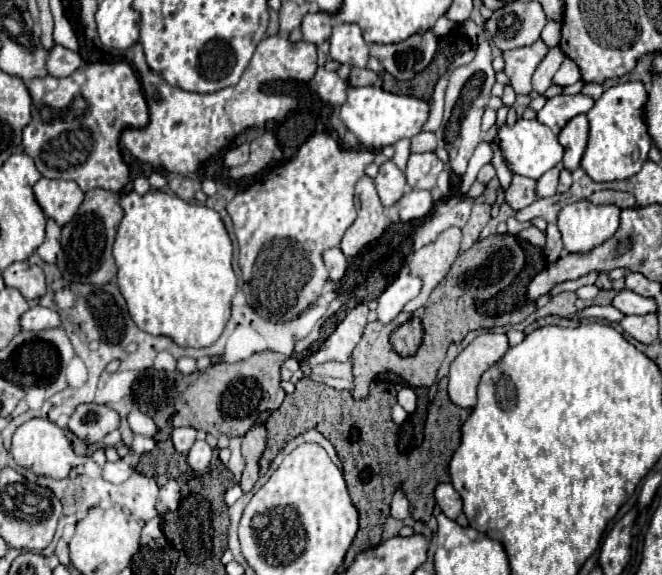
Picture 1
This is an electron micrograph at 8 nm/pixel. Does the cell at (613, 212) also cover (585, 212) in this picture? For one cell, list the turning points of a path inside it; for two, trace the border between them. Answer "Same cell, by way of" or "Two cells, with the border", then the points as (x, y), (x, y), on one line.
Same cell, by way of (612, 211), (593, 220)

